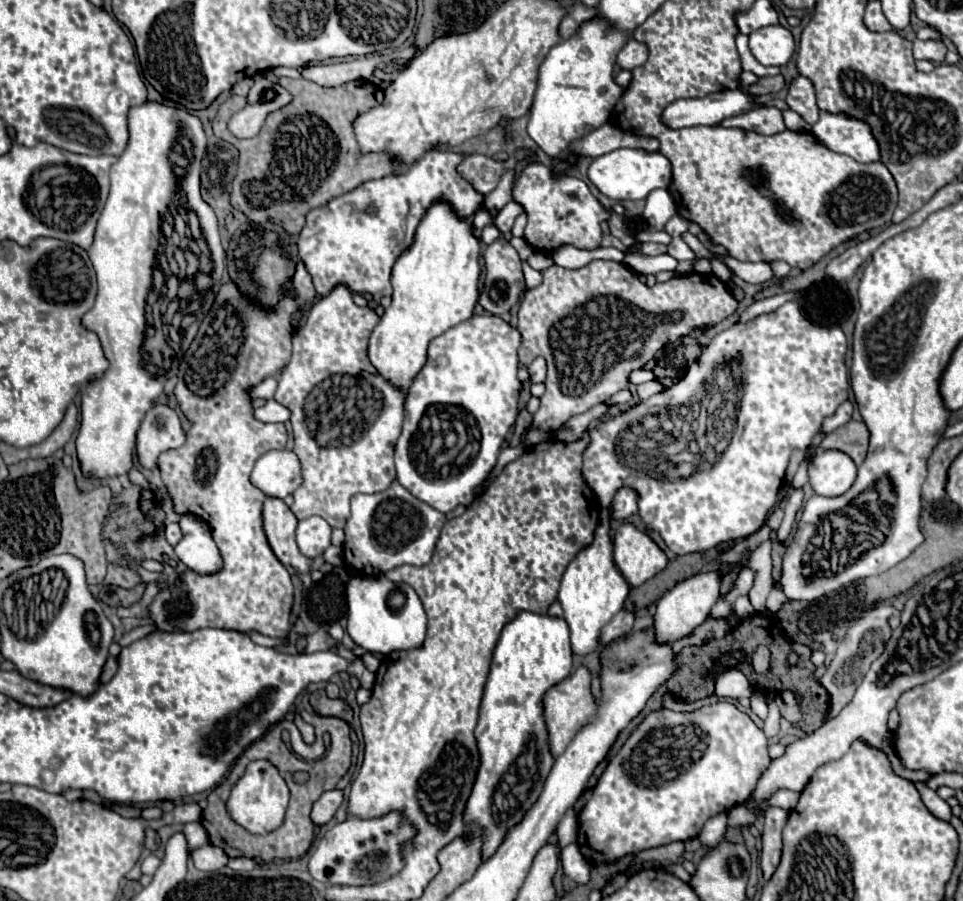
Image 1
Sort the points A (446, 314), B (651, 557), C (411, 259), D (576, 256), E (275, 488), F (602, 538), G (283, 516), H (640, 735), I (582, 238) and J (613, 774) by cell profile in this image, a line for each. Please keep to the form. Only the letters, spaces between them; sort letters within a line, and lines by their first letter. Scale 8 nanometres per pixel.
A C
B
D
E
F
G
H J
I

